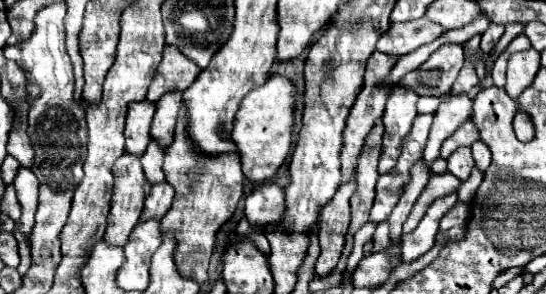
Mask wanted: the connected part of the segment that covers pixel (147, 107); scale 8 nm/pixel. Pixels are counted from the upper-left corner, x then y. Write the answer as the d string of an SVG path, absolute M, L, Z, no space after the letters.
M139 101L129 105L127 113L127 125L125 125L125 139L127 139L127 153L131 155L143 155L151 135L149 135L149 125L151 119L157 111L157 105L151 101Z

